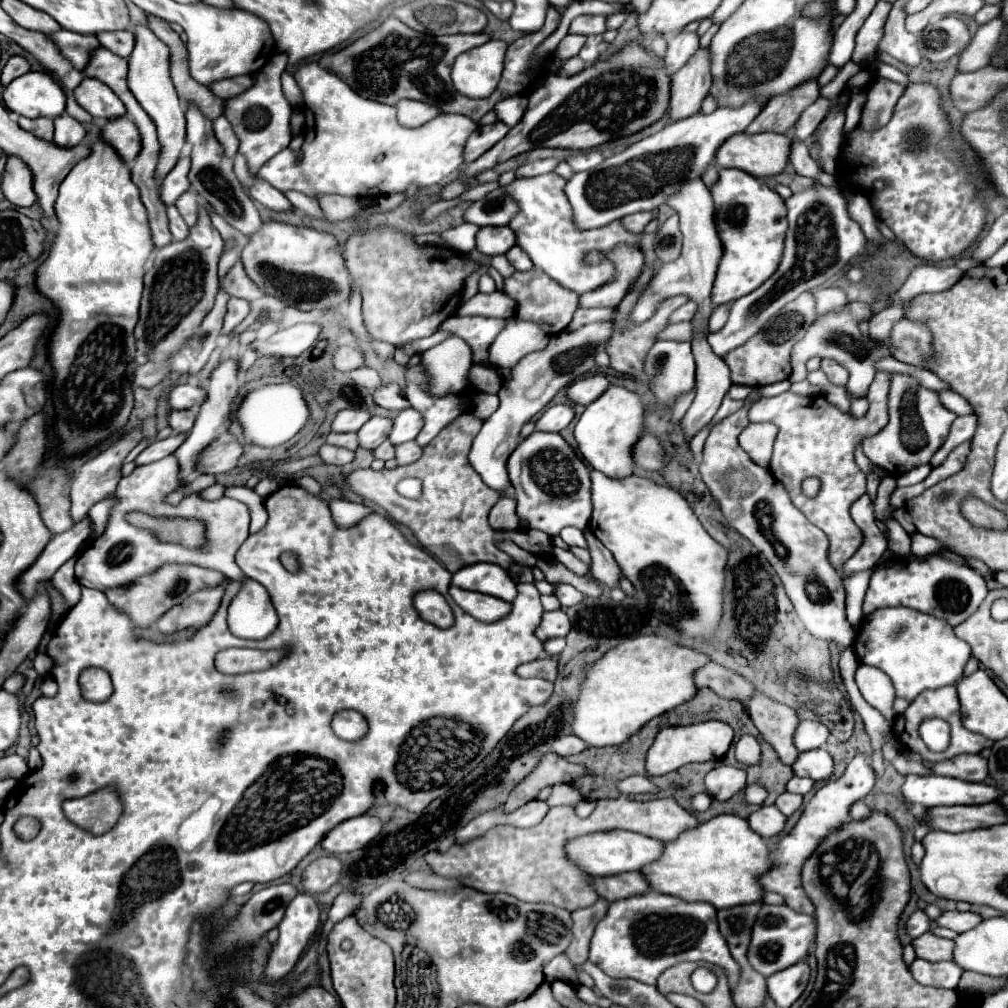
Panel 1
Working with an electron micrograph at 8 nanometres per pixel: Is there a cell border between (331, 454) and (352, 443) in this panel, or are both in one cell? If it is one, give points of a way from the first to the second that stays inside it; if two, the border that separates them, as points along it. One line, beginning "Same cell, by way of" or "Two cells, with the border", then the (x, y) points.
Two cells, with the border (325, 443), (331, 444), (332, 446), (339, 446), (342, 448), (347, 448), (351, 451), (355, 451)

